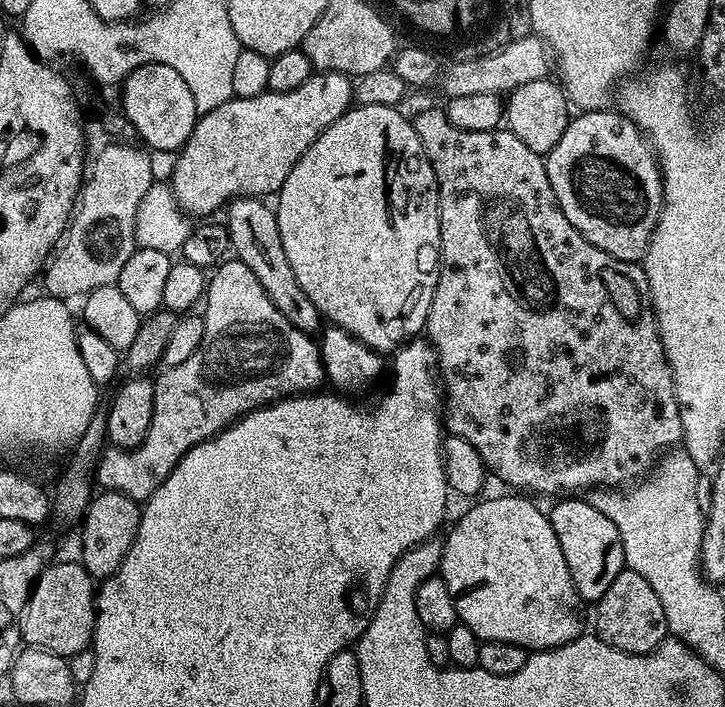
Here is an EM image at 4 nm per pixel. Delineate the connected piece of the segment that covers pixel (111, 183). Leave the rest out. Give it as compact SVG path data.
M114 142L106 145L95 153L94 164L90 166L88 179L81 187L78 197L76 211L69 221L68 228L62 238L59 248L49 259L45 267L42 281L46 288L45 293L49 297L72 300L72 297L85 296L97 289L98 286L115 284L119 278L122 267L137 248L136 242L136 218L138 206L150 186L155 183L154 168L145 149L138 149L134 146L120 146Z

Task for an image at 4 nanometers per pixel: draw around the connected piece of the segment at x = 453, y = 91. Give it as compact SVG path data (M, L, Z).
M531 34L528 37L512 39L508 45L502 45L495 51L485 51L480 56L472 56L469 60L460 60L443 69L442 84L444 80L445 97L451 98L462 94L494 94L500 96L513 92L518 86L526 86L526 82L543 80L549 75L548 67L551 69L554 64L550 49L539 36Z

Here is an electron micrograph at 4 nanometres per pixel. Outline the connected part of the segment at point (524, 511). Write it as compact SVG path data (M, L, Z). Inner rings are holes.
M508 494L512 496L496 496L493 500L484 500L481 499L479 502L481 504L476 504L472 509L469 510L468 513L465 514L464 517L461 518L460 521L457 522L456 525L452 528L452 533L448 536L448 541L445 539L442 544L442 551L440 554L440 567L438 569L439 575L444 577L444 581L446 582L446 586L450 586L450 594L456 597L456 615L458 617L459 623L465 624L467 628L470 630L474 630L474 634L481 640L493 640L494 642L514 642L514 646L522 646L523 648L529 649L532 652L545 652L548 648L557 648L558 646L562 646L563 644L569 644L574 638L578 638L582 634L582 629L580 628L584 624L584 616L580 613L580 607L582 607L582 601L580 599L580 595L576 592L576 587L574 586L574 578L570 578L570 570L566 567L566 558L562 555L562 546L558 546L558 534L554 534L554 526L550 526L550 522L548 521L548 513L542 507L539 508L536 504L531 504L530 501L527 500L529 497L524 494Z

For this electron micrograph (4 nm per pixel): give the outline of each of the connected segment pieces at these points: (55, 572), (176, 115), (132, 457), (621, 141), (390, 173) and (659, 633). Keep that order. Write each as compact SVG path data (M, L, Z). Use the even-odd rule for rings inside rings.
M49 564L32 585L32 593L18 620L23 643L65 658L89 651L96 629L96 589L97 585L83 564Z
M143 64L124 80L124 116L136 127L137 134L149 144L144 143L149 149L175 153L190 138L198 113L194 98L186 86L188 79L188 76L178 74L178 70L170 70L170 66Z
M225 259L224 263L211 273L206 284L202 315L202 346L198 346L198 350L194 350L194 354L190 354L190 358L186 358L182 366L164 368L161 376L155 377L154 418L150 422L150 430L144 443L134 449L105 447L94 473L95 483L103 491L126 494L126 498L137 502L146 501L194 446L217 436L247 412L262 408L265 404L272 404L275 400L283 400L285 396L317 391L325 383L319 343L309 333L286 322L282 310L278 310L278 306L270 302L270 294L262 290L262 282L258 282L258 278L254 278L254 273L250 271L250 266L240 260Z
M615 110L581 111L576 115L569 119L566 134L562 134L558 146L548 152L544 162L550 186L562 206L562 214L566 214L566 218L570 218L570 226L574 226L574 230L578 230L578 234L598 250L606 250L606 254L619 260L643 261L664 206L664 178L660 175L660 162L647 136L628 117Z
M356 104L343 112L321 136L300 156L299 162L290 170L286 182L274 200L274 211L278 222L278 234L282 234L282 246L286 250L286 258L294 269L294 278L298 278L298 286L306 290L306 298L314 302L321 317L329 325L354 334L366 346L370 346L381 354L395 353L397 348L404 347L413 338L425 331L428 323L430 302L434 298L436 283L440 277L440 195L438 182L426 154L422 150L422 142L418 138L413 121L400 113L399 107L362 106Z
M623 568L614 578L614 583L606 589L600 600L595 601L596 628L594 634L602 642L622 650L626 654L646 654L653 652L669 635L666 617L662 605L654 594L653 587L630 568Z

